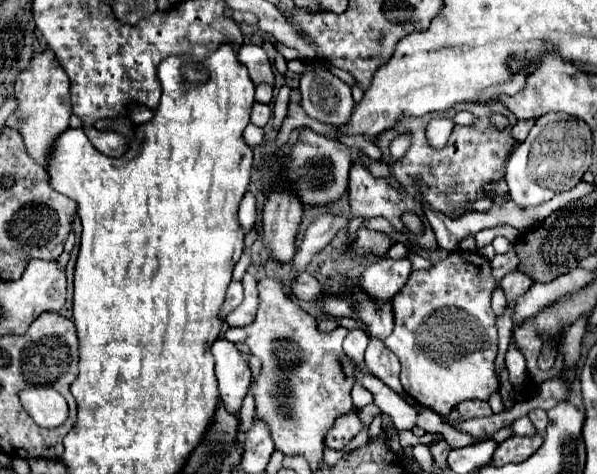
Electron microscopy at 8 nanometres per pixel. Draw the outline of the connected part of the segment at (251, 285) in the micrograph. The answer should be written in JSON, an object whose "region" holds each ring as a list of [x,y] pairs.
{"region":[[[244,273],[242,277],[244,285],[244,301],[226,317],[226,323],[230,327],[244,327],[250,325],[258,311],[258,291],[256,291],[256,279],[250,273]]]}

